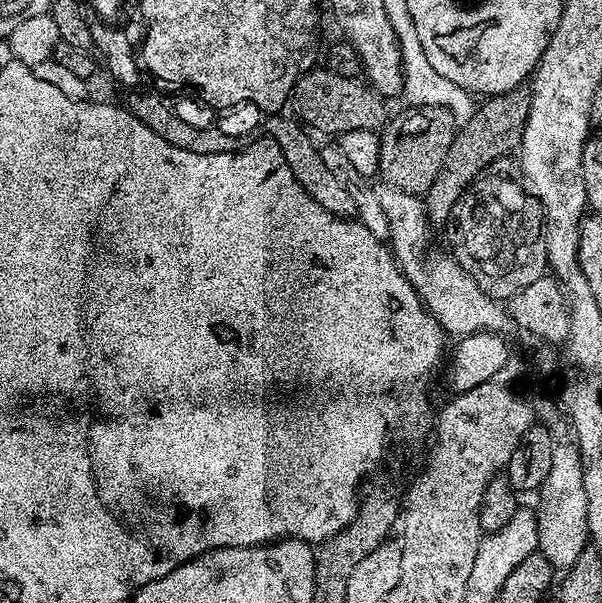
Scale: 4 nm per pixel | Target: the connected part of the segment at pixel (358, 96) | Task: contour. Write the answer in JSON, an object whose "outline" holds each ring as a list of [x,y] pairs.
{"outline":[[[328,66],[316,68],[313,72],[305,71],[296,79],[296,85],[292,88],[290,97],[290,108],[296,111],[295,119],[301,125],[311,129],[313,133],[339,134],[350,130],[379,129],[386,120],[385,101],[377,96],[367,83],[359,84],[358,81],[359,79],[338,74]]]}

